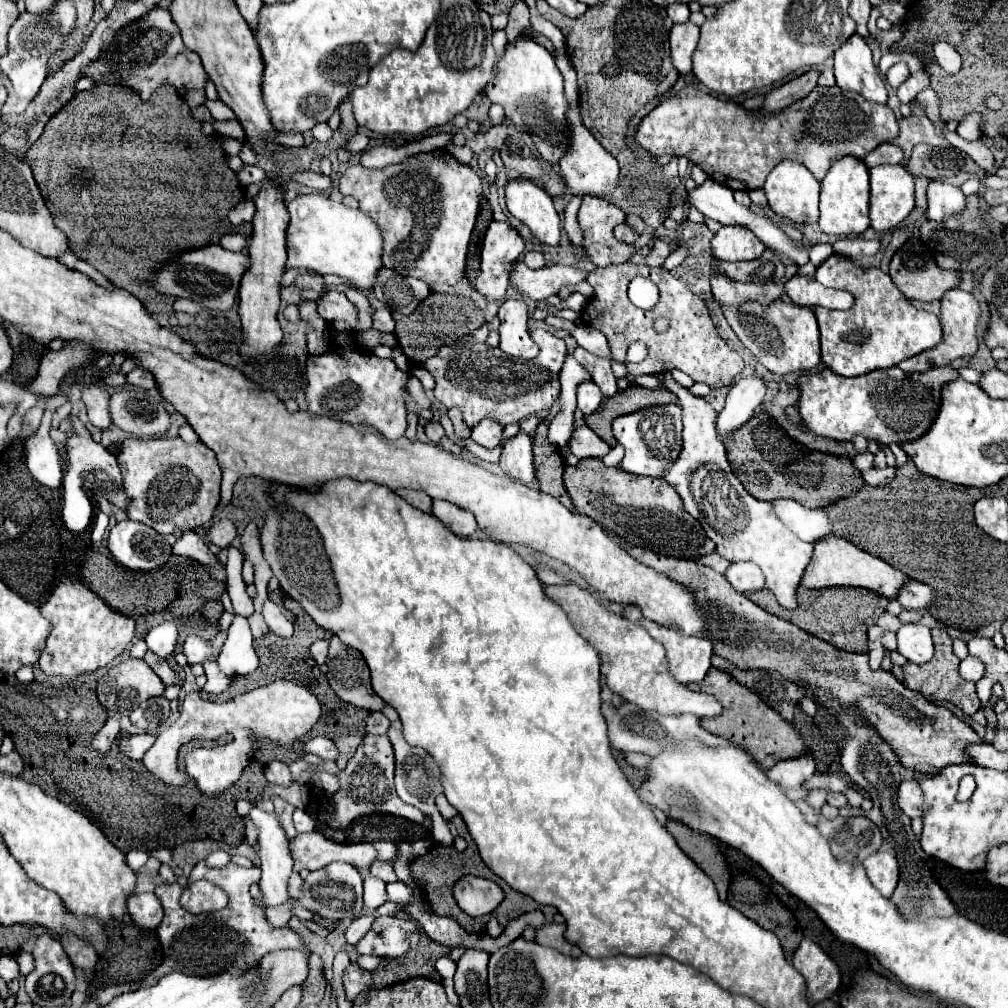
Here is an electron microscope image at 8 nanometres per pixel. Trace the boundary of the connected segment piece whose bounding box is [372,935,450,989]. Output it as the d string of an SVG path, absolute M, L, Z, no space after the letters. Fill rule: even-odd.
M428 935L420 939L420 947L412 949L408 955L400 959L388 959L384 967L372 971L374 987L382 989L396 981L412 979L412 977L428 977L434 973L434 963L438 957L448 955L450 947L432 941Z

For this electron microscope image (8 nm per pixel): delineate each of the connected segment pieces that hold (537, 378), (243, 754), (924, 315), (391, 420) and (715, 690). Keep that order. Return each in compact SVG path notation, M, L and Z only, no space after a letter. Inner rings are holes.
M532 329L530 337L540 347L540 353L530 361L512 359L498 347L492 349L478 341L458 341L458 345L442 347L436 357L426 359L424 363L436 381L434 397L446 409L460 407L468 427L474 427L484 417L494 417L496 421L510 425L518 423L522 417L550 409L560 393L558 373L566 359L566 345L546 329Z
M284 679L238 695L225 703L204 701L200 693L194 691L182 699L178 721L158 733L156 743L146 751L142 763L152 775L162 779L166 785L178 787L188 780L194 780L202 793L220 795L226 787L238 781L244 767L252 761L256 751L254 739L270 739L278 745L292 745L316 725L316 721L320 719L320 711L320 701L306 687ZM224 733L232 733L226 735L230 739L226 741L226 745L196 747L186 755L188 775L178 769L178 751L184 743L192 739L214 741Z
M830 255L818 269L816 279L834 289L846 289L854 295L854 305L848 311L830 311L816 307L820 325L822 363L836 375L856 377L874 369L886 369L900 361L914 357L926 349L936 347L942 339L942 327L934 313L918 311L892 283L890 275L876 267L858 267L852 259Z
M354 343L346 345L346 349L342 347L330 347L330 351L316 355L316 357L308 357L306 361L306 377L308 377L308 385L306 385L306 403L308 403L308 411L316 413L316 415L326 415L330 419L336 421L344 421L344 423L364 423L364 425L372 425L378 431L382 431L388 439L400 439L406 431L406 385L408 379L412 377L412 371L402 371L396 367L396 363L392 359L380 359L374 353L368 351L360 351L360 349L348 349L348 347L356 347Z
M712 667L700 683L692 683L688 687L692 691L700 691L700 693L708 693L708 695L716 697L724 707L724 711L718 717L700 719L700 725L718 737L730 739L730 741L738 743L740 747L748 749L752 753L754 761L762 769L770 769L774 763L778 763L782 759L798 757L804 753L806 745L800 739L800 735L794 731L794 727L790 723L786 723L774 709L766 707L758 695L748 691L748 687L736 683L736 679L732 679L732 675Z

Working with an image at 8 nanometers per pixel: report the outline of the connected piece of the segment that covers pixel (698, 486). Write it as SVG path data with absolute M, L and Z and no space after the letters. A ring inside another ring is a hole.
M660 373L656 377L662 381L666 389L678 395L684 423L682 451L676 463L672 463L672 467L668 467L668 471L664 473L664 479L676 489L676 493L684 501L686 511L702 525L706 535L714 541L716 551L732 563L734 561L756 563L766 577L764 587L776 595L782 607L794 609L796 589L800 585L806 565L810 563L814 545L792 535L792 531L788 531L788 527L784 527L784 523L774 515L772 503L754 499L738 483L726 459L726 449L716 433L718 413L702 397L694 397L686 387L670 379L670 373ZM708 463L714 463L718 469L696 469Z

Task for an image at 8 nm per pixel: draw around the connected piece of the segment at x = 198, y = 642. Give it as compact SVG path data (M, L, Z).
M188 635L184 641L184 655L188 659L190 665L194 663L204 663L210 657L216 657L212 645L204 639L200 639L198 635Z

